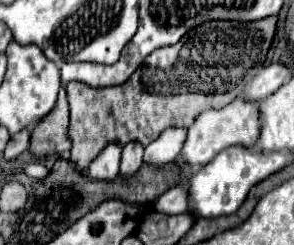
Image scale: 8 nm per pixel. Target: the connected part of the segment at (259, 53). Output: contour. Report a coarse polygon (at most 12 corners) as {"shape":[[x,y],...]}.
{"shape":[[276,17],[208,21],[124,85],[68,83],[72,167],[234,101]]}

